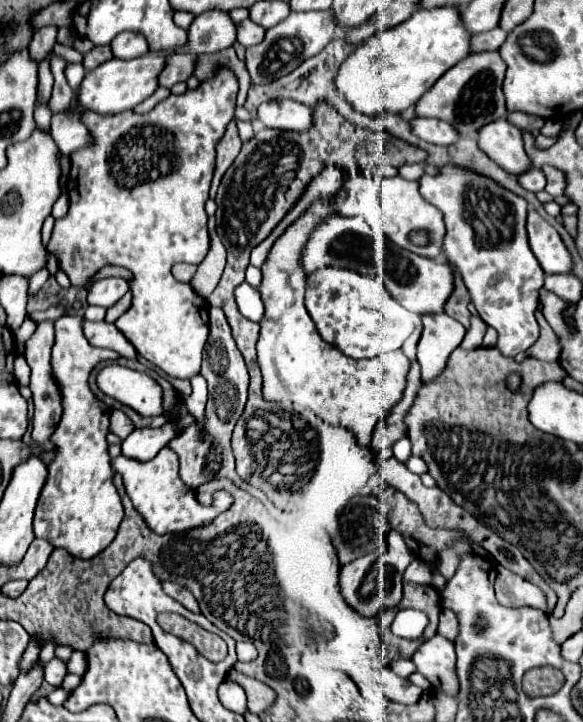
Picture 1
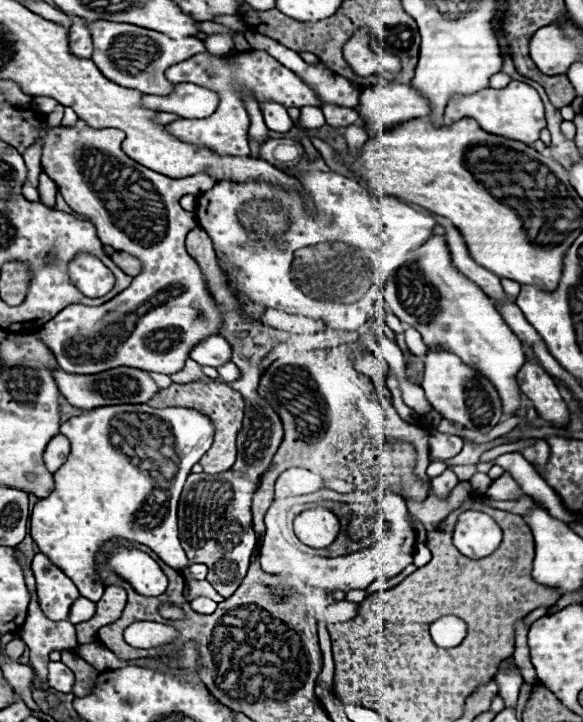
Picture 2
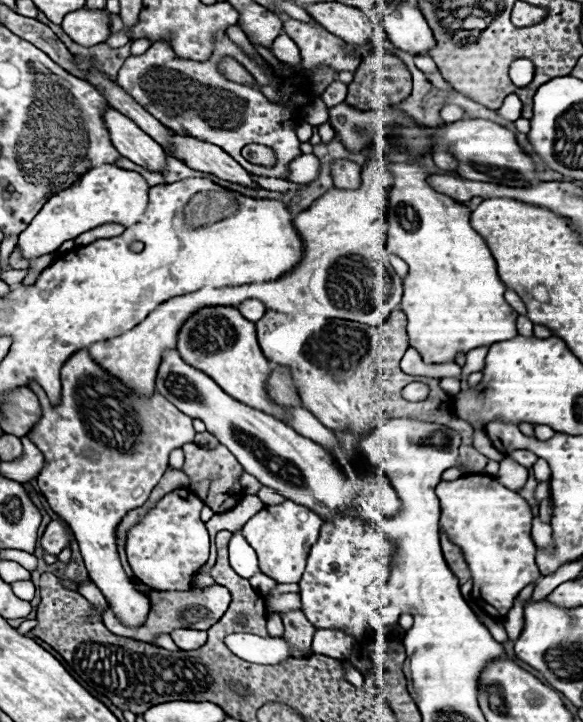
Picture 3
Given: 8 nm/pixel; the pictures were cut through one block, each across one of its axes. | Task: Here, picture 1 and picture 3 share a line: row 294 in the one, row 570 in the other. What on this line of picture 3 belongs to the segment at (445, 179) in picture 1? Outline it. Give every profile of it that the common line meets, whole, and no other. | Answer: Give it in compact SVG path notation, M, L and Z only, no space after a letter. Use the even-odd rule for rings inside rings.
M472 474L464 476L452 482L440 482L436 488L436 494L440 498L440 528L450 536L454 544L458 544L464 552L464 558L472 572L472 598L496 620L502 620L506 612L514 606L514 598L520 594L524 586L538 580L540 572L536 566L536 546L532 542L530 530L532 530L532 510L526 504L524 498L520 498L516 492L504 488L496 482L496 478L486 474Z

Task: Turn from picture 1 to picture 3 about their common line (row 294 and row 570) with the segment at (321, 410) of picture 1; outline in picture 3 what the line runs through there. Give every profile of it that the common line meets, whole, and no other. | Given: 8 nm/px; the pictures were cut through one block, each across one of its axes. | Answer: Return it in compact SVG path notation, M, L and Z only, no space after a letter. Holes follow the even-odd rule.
M282 502L278 506L264 506L256 516L252 516L246 522L242 534L248 540L248 544L256 550L262 574L270 576L278 584L290 584L300 580L310 546L318 540L320 526L322 526L322 518L314 510L302 504Z

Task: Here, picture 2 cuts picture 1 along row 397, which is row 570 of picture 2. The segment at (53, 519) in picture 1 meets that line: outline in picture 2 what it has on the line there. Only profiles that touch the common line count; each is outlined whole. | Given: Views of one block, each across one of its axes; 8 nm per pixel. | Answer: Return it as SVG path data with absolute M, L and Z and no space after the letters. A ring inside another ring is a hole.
M118 404L118 406L94 408L90 412L84 412L82 416L72 416L70 420L62 422L60 434L64 434L70 440L72 452L70 452L68 460L62 464L62 468L58 472L54 472L56 488L50 492L48 498L38 500L38 504L34 506L32 516L30 516L30 534L36 542L36 546L40 548L40 552L46 552L46 556L50 556L50 562L58 564L58 568L62 568L62 572L66 572L66 576L70 576L70 580L78 586L80 596L84 596L92 602L98 602L102 598L104 584L96 572L94 556L100 550L100 544L104 544L106 540L110 540L114 536L146 544L174 570L186 568L188 558L180 546L176 512L178 512L178 500L180 500L180 492L186 482L186 476L190 474L192 466L204 456L204 452L212 446L214 426L210 424L210 420L204 414L190 410L190 408L158 410L148 404ZM124 412L144 412L162 424L162 466L150 466L150 470L146 470L146 466L144 468L136 466L136 464L132 464L128 454L124 454L118 446L110 444L110 434L112 434L110 422L112 422L112 418L116 418L118 414L124 414ZM154 490L166 492L168 498L150 498Z

